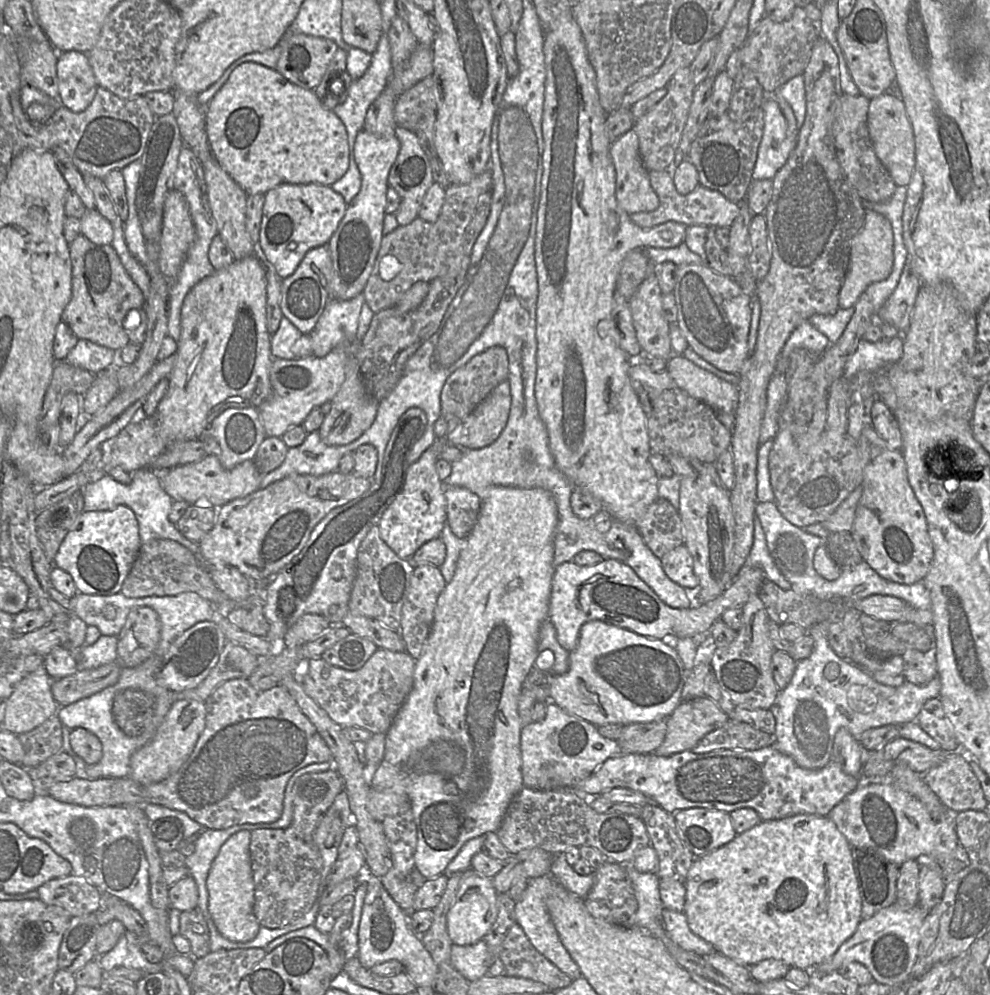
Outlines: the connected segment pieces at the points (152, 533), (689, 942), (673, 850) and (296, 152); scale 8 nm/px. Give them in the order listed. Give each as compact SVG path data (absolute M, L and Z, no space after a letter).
M145 467L133 472L131 475L132 480L129 484L119 483L109 475L86 484L82 488L84 497L83 511L113 510L118 505L126 505L134 512L138 521L141 543L146 543L156 538L174 540L188 548L195 555L199 564L208 570L208 563L200 555L198 543L183 536L177 526L169 520L168 516L174 500L162 488L157 472Z
M663 906L661 916L668 937L682 949L702 957L716 952L710 943L691 931L684 912L676 912Z
M655 803L644 804L641 811L640 819L645 824L649 845L658 856L656 875L660 879L684 882L695 857L679 837L673 814L667 813Z
M244 62L236 67L227 82L208 103L205 110L205 128L207 140L213 157L231 178L248 194L265 194L279 184L305 184L316 183L332 185L339 180L348 170L349 144L345 125L333 110L325 108L313 90L302 88L288 81L276 69L268 68L256 62Z

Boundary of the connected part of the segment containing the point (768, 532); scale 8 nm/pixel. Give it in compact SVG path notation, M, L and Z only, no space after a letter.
M775 501L758 502L755 512L764 530L769 553L794 591L812 595L820 600L837 602L843 604L844 607L870 595L880 594L898 597L916 608L931 608L930 593L922 581L901 584L887 580L880 576L865 560L850 567L842 567L841 574L836 580L826 580L817 573L813 565L816 549L824 543L824 539L830 534L821 523L803 528L797 527L782 516Z

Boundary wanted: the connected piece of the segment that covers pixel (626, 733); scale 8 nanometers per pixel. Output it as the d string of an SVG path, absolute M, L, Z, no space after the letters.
M667 718L647 723L623 726L617 742L625 753L649 754L662 744L667 730Z

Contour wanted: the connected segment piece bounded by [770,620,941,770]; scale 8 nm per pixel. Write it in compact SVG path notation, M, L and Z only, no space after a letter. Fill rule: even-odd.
M825 620L813 625L807 632L814 640L811 655L797 662L793 677L789 684L779 690L776 704L770 709L776 719L774 747L791 757L801 768L817 770L823 768L831 759L833 739L840 728L847 729L855 738L864 731L885 725L899 726L899 737L920 743L932 750L940 749L940 745L918 725L916 718L924 705L931 699L939 697L941 681L934 677L926 685L916 685L904 681L900 686L887 686L876 682L872 675L862 670L858 665L840 658L830 647L827 633L830 622Z

